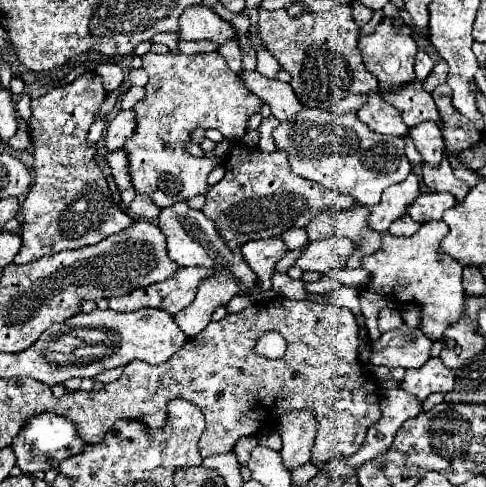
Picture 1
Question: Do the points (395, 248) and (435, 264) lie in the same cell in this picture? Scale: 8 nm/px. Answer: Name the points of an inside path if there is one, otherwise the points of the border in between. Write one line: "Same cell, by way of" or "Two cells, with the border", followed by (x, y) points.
Same cell, by way of (409, 264)

